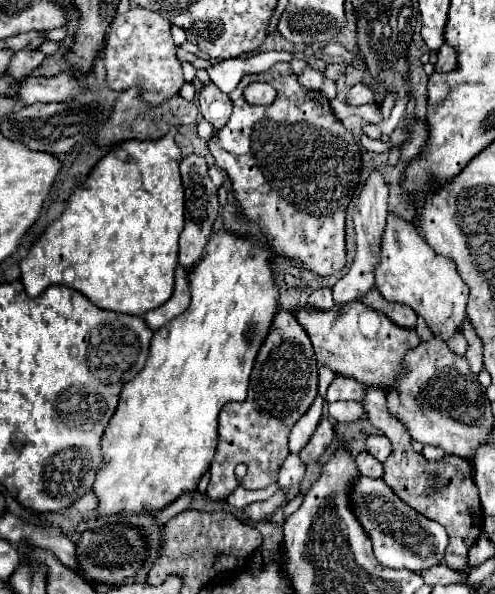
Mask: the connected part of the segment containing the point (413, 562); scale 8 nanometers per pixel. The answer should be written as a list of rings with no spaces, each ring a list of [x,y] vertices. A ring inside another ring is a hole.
[[[359,476],[349,494],[351,510],[357,516],[359,524],[367,532],[373,554],[381,566],[387,568],[407,568],[413,572],[421,572],[423,568],[431,568],[439,564],[447,548],[447,532],[441,524],[427,520],[409,508],[401,498],[397,498],[391,488],[381,478],[365,478]]]

